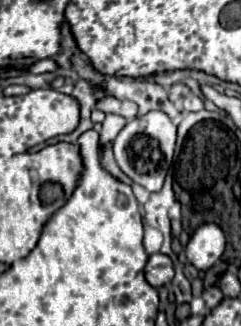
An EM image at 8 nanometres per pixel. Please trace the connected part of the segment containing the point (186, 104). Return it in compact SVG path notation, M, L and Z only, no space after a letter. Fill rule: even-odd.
M188 94L188 96L182 100L182 110L186 110L186 112L198 112L198 110L202 110L202 108L204 108L202 98L198 98L198 96L194 96L194 94Z

